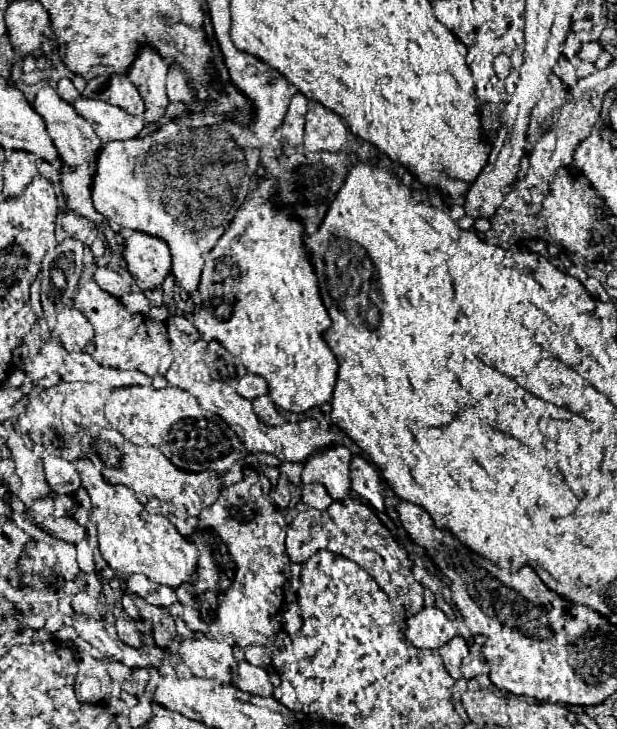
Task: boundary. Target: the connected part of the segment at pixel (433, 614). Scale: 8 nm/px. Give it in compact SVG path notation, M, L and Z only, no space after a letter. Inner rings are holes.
M424 606L406 620L404 636L416 648L440 648L456 634L454 622L436 606Z

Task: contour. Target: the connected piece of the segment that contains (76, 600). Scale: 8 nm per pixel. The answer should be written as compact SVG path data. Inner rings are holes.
M80 592L72 598L72 610L76 614L90 614L94 610L94 600L86 592Z

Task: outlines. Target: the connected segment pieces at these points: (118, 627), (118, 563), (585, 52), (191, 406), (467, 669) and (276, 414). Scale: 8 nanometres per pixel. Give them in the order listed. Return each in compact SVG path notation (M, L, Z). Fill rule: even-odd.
M118 616L116 622L114 622L114 630L118 634L118 638L124 642L124 644L130 644L130 646L138 646L138 638L136 638L136 626L132 620L124 618L124 616Z
M76 460L74 468L92 504L90 522L98 532L100 558L117 576L146 574L154 584L164 584L168 588L176 588L178 582L192 580L198 552L194 552L194 546L174 530L168 518L160 514L146 514L130 488L106 484L100 476L100 468L90 460Z
M590 42L590 44L584 44L584 46L582 46L582 50L580 50L580 60L594 62L598 54L600 54L600 44L598 44L598 42Z
M118 388L112 390L104 404L104 416L108 426L120 432L132 444L156 446L172 466L188 472L212 470L212 474L224 474L234 462L242 460L244 446L230 430L230 426L212 416L212 434L210 434L210 412L204 412L196 398L180 388L154 390L148 388Z
M472 650L462 662L462 674L464 674L464 678L470 680L470 678L478 676L482 670L484 670L484 658L480 656L478 650Z
M260 396L260 398L256 398L256 400L252 402L252 406L254 406L256 416L260 418L260 422L264 422L264 424L268 424L268 426L278 426L278 424L284 422L282 412L270 402L268 396Z

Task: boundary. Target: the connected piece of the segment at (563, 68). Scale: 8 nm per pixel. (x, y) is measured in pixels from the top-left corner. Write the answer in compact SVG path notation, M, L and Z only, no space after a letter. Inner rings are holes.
M560 58L558 64L554 66L554 74L558 76L560 82L564 82L568 88L576 84L576 66L568 58Z

